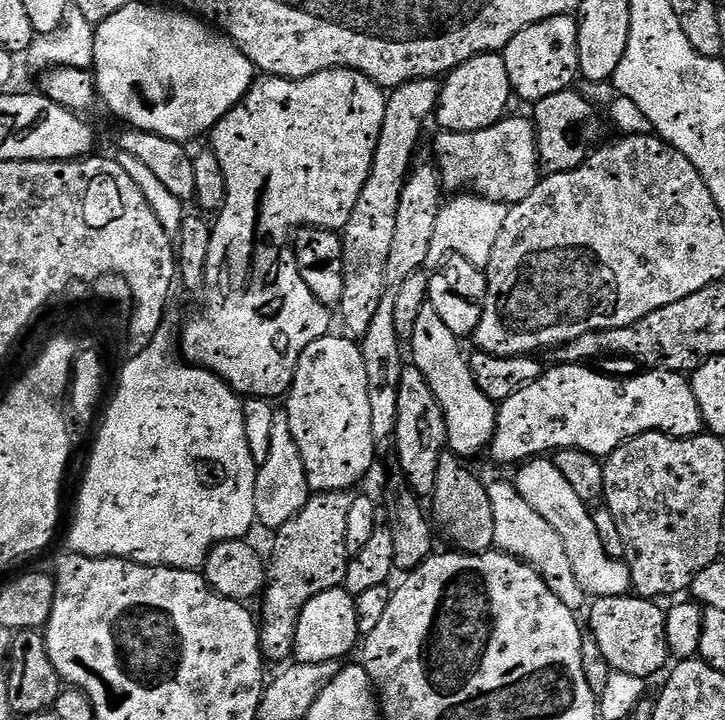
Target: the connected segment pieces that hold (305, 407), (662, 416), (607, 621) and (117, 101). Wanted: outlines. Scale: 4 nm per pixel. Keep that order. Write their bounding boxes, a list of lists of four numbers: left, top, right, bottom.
[[286,335,378,493],[490,364,704,465],[587,594,670,681],[92,2,254,142]]

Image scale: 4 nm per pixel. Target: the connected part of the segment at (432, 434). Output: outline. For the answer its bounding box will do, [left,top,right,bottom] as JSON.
[396,366,448,498]

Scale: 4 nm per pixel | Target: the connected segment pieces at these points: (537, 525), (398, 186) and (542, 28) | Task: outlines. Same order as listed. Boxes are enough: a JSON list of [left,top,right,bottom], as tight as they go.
[[487,480,586,609],[338,78,441,338],[502,15,580,102]]

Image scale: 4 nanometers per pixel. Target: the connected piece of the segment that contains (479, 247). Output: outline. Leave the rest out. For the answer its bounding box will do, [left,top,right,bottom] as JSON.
[428,194,509,269]

